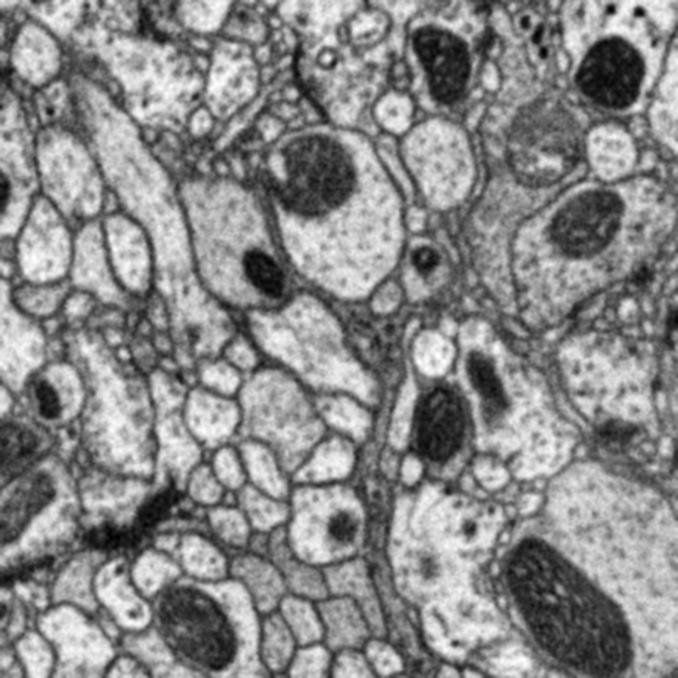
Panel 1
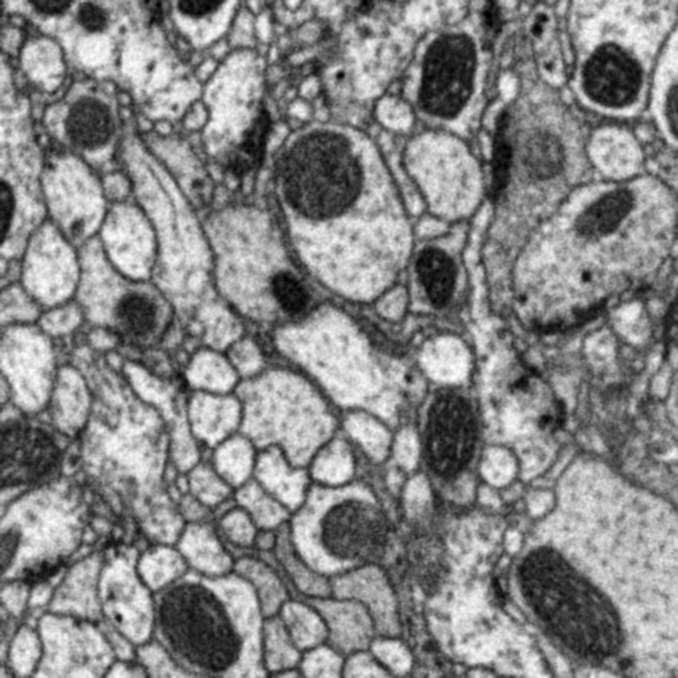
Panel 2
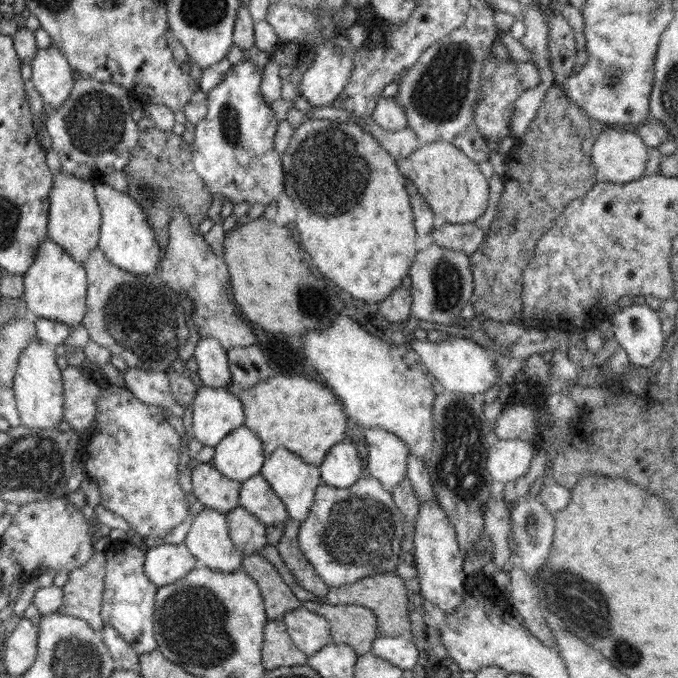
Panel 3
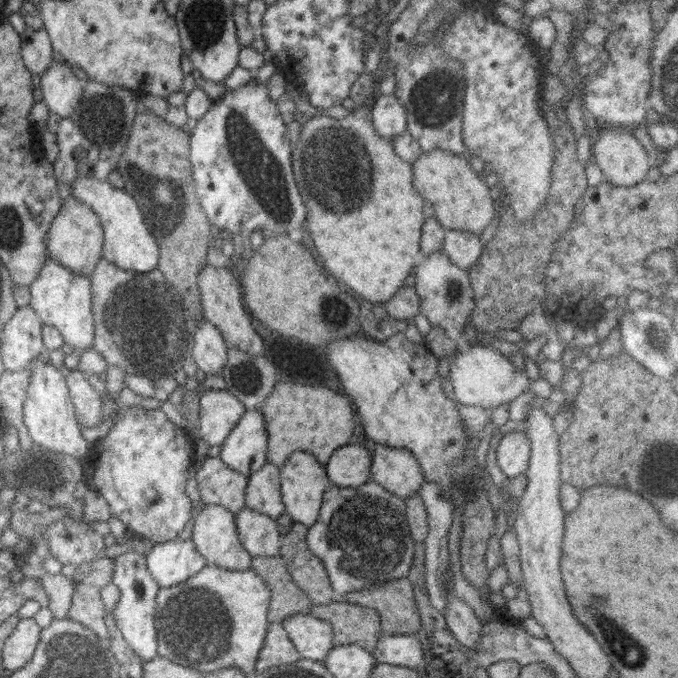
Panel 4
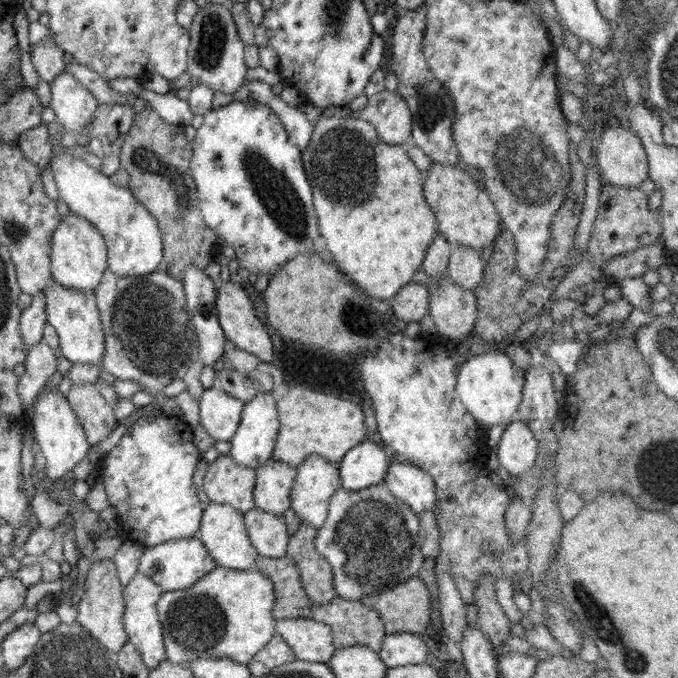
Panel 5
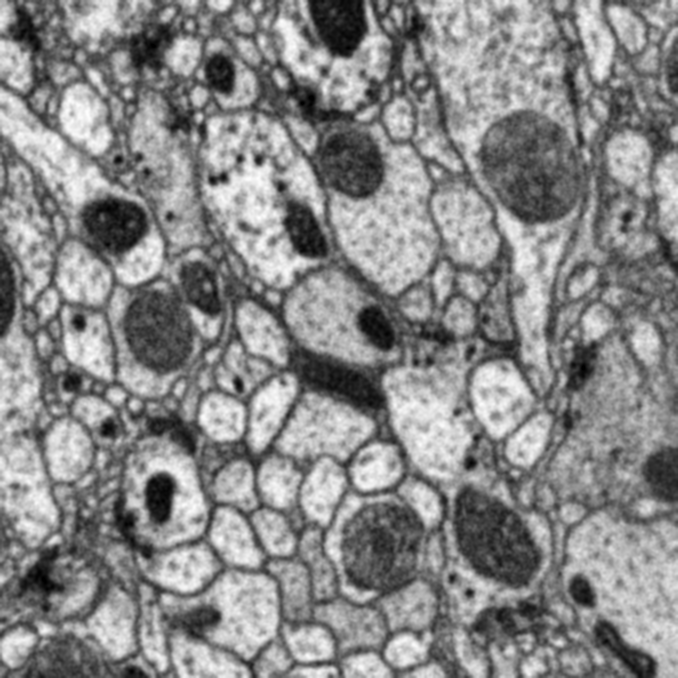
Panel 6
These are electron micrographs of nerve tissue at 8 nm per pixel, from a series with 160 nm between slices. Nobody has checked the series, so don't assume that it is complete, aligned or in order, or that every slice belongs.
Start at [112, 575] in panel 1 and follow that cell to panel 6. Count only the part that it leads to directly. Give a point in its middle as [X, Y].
[153, 639]

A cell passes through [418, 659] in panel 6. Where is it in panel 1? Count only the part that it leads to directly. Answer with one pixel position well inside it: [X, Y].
[386, 662]

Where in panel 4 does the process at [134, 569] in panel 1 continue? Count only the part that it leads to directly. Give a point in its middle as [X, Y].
[173, 563]

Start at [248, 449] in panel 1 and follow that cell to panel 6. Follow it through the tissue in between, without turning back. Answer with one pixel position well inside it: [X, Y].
[326, 483]

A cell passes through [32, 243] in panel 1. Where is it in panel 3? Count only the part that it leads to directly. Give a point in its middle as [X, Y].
[55, 287]

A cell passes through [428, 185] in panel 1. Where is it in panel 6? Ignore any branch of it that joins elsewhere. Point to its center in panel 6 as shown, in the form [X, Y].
[469, 239]

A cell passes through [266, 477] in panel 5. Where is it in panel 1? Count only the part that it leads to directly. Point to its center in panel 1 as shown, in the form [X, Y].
[264, 515]

